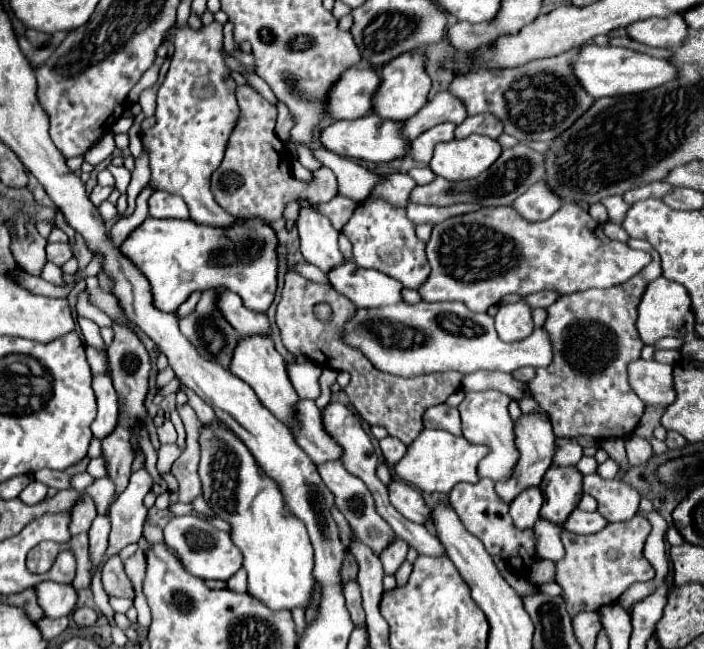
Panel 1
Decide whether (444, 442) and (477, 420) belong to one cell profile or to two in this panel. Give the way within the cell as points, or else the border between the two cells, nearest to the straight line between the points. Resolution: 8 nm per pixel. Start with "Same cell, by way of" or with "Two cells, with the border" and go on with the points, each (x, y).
Two cells, with the border (463, 436), (466, 437), (468, 441), (471, 441), (472, 443), (478, 445), (485, 445), (489, 449), (487, 455), (478, 463), (477, 474), (479, 478)

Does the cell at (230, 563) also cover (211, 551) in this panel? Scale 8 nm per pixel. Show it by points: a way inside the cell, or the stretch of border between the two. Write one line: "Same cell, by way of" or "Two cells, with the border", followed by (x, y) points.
Same cell, by way of (221, 557)

